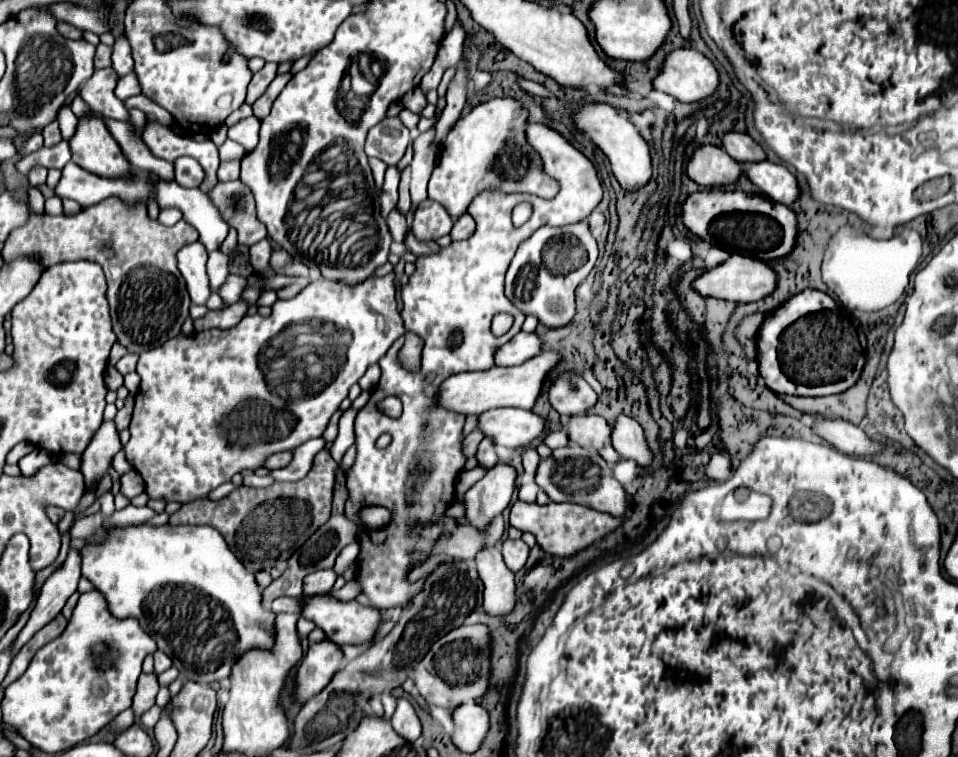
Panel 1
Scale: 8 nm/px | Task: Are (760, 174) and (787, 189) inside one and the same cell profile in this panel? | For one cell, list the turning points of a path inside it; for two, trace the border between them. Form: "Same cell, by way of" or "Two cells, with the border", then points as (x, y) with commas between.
Same cell, by way of (768, 185)

